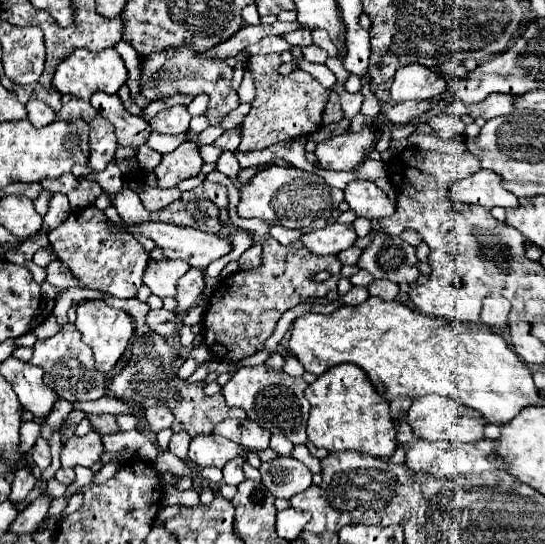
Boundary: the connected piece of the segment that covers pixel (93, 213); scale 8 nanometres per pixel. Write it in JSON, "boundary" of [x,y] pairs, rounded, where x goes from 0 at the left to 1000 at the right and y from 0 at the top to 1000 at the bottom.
{"boundary":[[[171,377],[149,388],[134,388],[123,406],[90,425],[90,447],[105,472],[145,517],[152,517],[160,531],[174,528],[178,535],[196,535],[218,550],[237,550],[248,546],[251,531],[262,524],[259,509],[273,480],[270,461],[240,428],[207,425],[196,395]]]}

